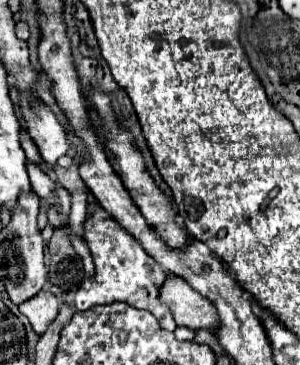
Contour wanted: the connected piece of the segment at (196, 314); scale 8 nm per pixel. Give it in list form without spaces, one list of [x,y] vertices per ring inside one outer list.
[[[168,275],[162,283],[160,291],[162,305],[170,309],[176,325],[184,325],[188,329],[210,329],[218,327],[218,315],[212,303],[194,291],[182,277]]]

